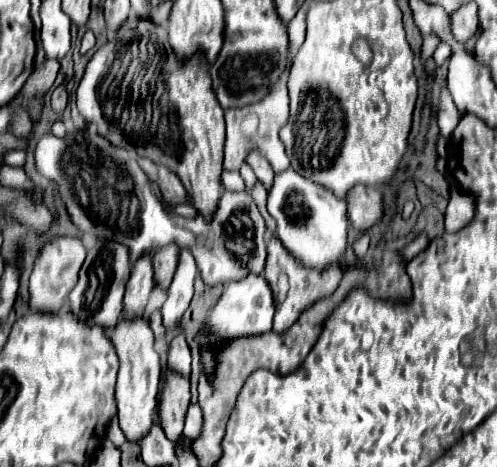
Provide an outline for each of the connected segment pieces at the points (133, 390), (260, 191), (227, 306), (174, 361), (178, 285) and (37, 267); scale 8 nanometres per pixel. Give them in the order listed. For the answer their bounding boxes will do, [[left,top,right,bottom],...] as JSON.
[[110,315,160,441],[252,181,268,219],[202,275,274,371],[168,335,190,379],[162,247,198,331],[30,235,86,311]]

